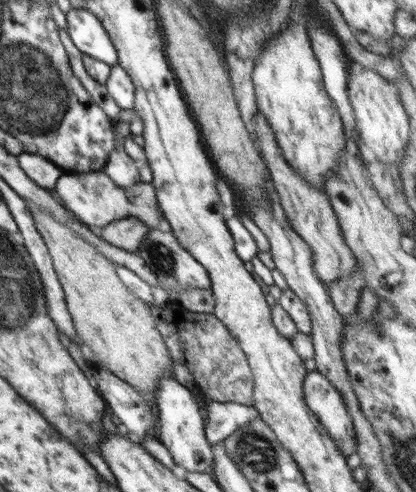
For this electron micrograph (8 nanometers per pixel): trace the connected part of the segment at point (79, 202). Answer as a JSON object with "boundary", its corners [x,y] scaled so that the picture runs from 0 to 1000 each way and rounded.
{"boundary":[[[248,346],[224,352],[154,350],[135,368],[132,384],[151,417],[212,461],[240,459],[240,463],[250,463],[276,447],[313,439],[346,447],[361,461],[377,461],[387,447],[397,447],[377,409],[370,376],[363,370],[337,370],[322,378],[293,382]]]}

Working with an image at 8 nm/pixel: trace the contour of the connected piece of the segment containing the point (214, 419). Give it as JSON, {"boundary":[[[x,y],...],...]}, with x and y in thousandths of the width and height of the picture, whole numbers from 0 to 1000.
{"boundary":[[[486,801],[498,821],[498,854],[493,860],[493,884],[507,902],[536,898],[536,894],[567,878],[579,866],[603,862],[613,850],[623,850],[623,833],[611,825],[591,825],[572,819],[529,819],[505,813]]]}

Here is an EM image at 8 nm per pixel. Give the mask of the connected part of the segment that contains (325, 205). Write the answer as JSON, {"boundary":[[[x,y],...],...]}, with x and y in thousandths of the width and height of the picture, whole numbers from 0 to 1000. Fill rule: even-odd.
{"boundary":[[[618,228],[613,266],[627,317],[642,333],[654,376],[668,394],[671,413],[683,425],[688,443],[704,470],[745,502],[750,530],[755,530],[755,555],[784,583],[793,575],[803,575],[803,569],[841,563],[851,555],[858,526],[827,488],[813,451],[815,443],[800,429],[791,398],[784,390],[757,382],[752,374],[743,374],[683,325],[671,293],[656,278],[656,268],[644,262],[644,246],[627,228]]]}

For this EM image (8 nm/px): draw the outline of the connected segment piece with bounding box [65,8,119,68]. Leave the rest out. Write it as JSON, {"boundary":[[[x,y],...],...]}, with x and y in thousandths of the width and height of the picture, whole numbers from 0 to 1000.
{"boundary":[[[168,18],[159,28],[161,67],[185,100],[267,138],[284,132],[276,93],[262,69],[221,24],[202,18]]]}

